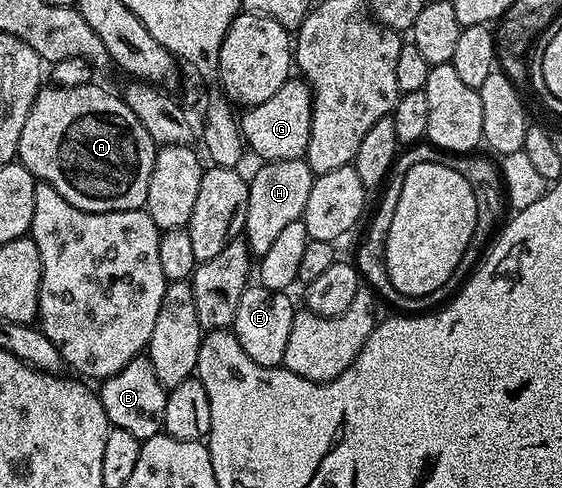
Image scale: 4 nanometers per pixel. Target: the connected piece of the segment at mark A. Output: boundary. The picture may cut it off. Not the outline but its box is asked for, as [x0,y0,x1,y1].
[17,83,156,213]

